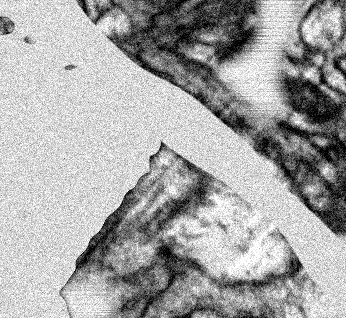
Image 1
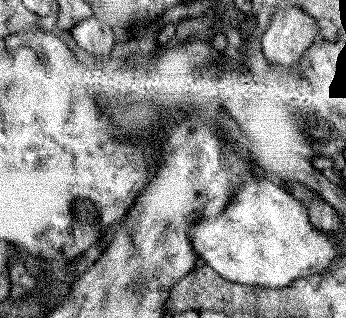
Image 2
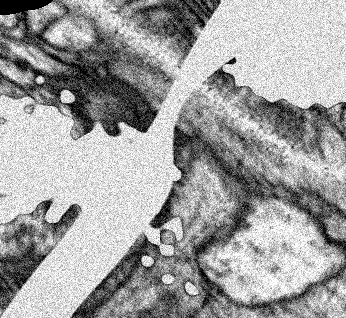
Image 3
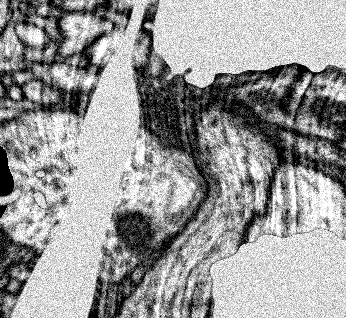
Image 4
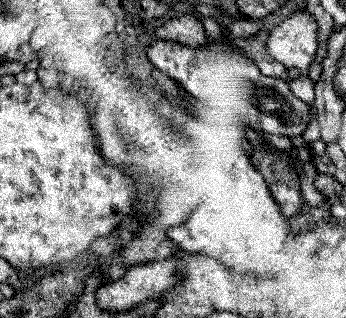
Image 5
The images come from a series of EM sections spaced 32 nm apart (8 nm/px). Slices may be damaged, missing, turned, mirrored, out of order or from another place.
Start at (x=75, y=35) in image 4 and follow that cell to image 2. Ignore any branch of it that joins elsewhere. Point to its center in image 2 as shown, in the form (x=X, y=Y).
(x=72, y=6)

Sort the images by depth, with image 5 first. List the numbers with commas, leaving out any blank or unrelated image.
5, 1, 3, 2, 4

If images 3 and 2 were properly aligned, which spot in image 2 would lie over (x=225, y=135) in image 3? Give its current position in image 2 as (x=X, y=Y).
(x=222, y=117)

